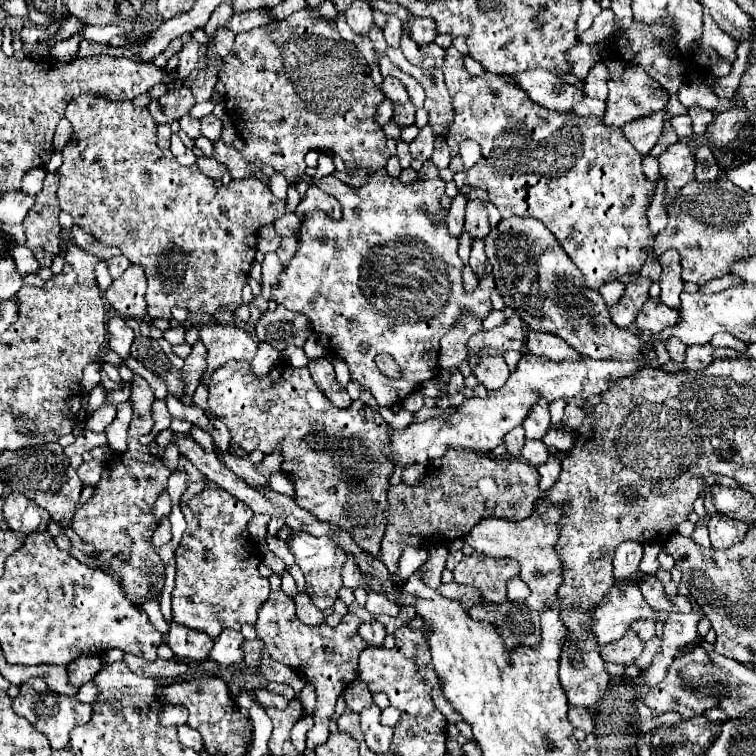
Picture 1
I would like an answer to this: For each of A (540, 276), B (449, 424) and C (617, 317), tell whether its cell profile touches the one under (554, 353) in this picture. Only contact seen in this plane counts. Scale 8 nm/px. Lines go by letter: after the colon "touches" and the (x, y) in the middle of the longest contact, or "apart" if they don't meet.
A: touches (557, 335)
B: touches (551, 359)
C: apart

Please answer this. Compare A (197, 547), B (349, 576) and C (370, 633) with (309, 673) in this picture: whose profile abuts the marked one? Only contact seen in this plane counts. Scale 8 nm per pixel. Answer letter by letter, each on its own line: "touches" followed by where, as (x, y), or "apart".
A: touches (260, 607)
B: apart
C: touches (361, 636)

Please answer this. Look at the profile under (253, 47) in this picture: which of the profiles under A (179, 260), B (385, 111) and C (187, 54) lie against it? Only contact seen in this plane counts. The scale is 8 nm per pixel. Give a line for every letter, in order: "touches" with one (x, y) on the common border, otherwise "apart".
A: touches (239, 179)
B: touches (376, 111)
C: apart

